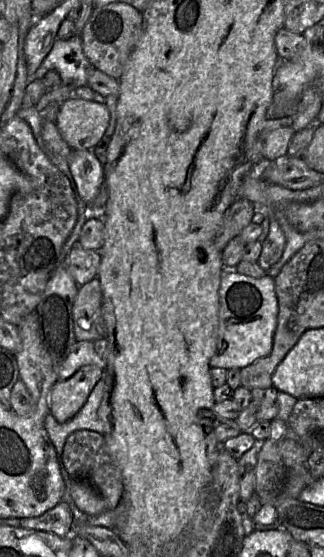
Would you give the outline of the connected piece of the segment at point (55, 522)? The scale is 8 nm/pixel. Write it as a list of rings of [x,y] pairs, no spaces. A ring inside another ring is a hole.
[[[61,501],[38,517],[22,518],[20,528],[50,532],[57,536],[70,536],[73,517],[69,505]]]

